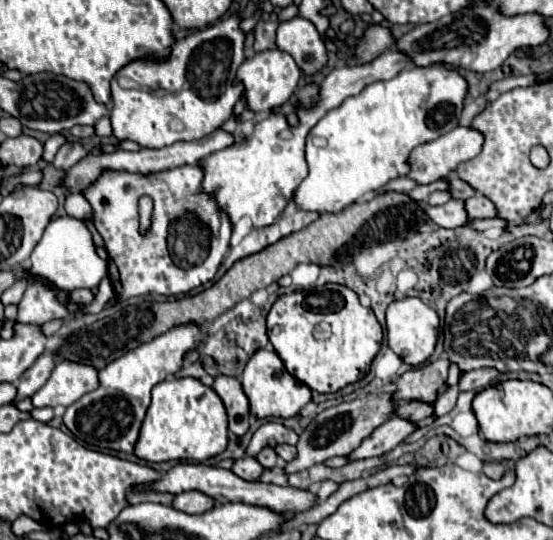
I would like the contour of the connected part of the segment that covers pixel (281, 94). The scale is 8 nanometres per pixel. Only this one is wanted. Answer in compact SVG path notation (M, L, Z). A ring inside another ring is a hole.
M266 50L254 54L250 60L244 60L244 64L238 70L238 82L242 82L246 90L248 108L254 112L268 112L274 106L284 104L290 94L296 90L300 80L300 68L296 66L294 58L282 50Z

